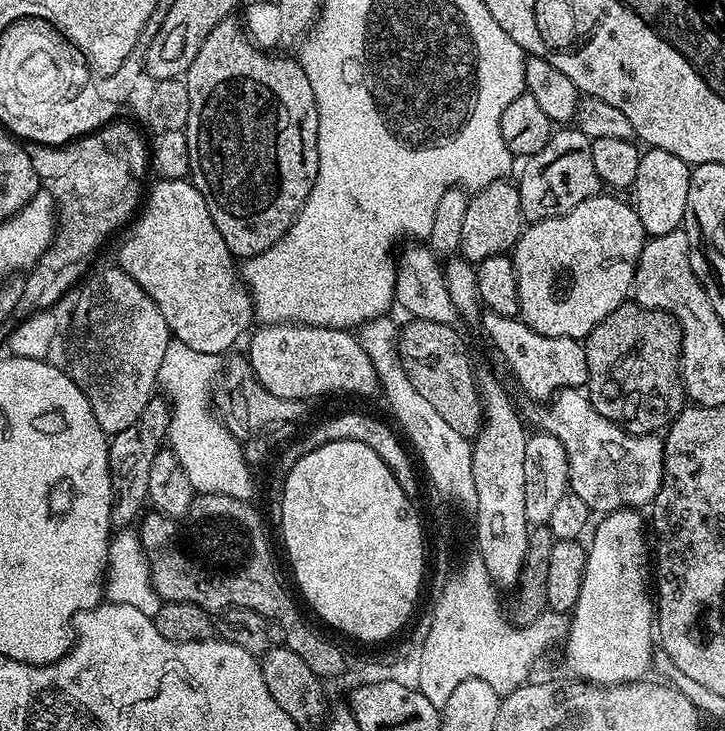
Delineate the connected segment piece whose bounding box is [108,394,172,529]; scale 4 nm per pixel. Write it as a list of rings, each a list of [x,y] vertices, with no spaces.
[[[153,394],[150,402],[146,402],[146,410],[138,414],[138,422],[134,422],[134,426],[126,426],[126,430],[111,437],[108,465],[112,475],[112,523],[117,529],[129,527],[145,511],[144,504],[149,503],[151,463],[162,449],[171,424],[171,403],[163,395]]]

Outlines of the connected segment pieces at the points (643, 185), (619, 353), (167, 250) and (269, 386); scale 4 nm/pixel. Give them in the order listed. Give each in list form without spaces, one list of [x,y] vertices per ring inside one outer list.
[[[648,148],[643,153],[638,162],[638,174],[634,178],[630,189],[631,199],[634,201],[634,207],[638,218],[642,222],[645,233],[649,237],[670,234],[675,228],[681,227],[684,222],[684,215],[688,213],[688,195],[690,194],[690,178],[692,177],[692,168],[678,154],[670,154],[661,148]]]
[[[635,302],[618,305],[583,341],[588,367],[586,395],[594,410],[633,434],[663,429],[686,407],[680,370],[683,341],[684,332],[671,312],[643,308]]]
[[[157,179],[155,183],[152,193],[149,196],[147,193],[142,207],[127,225],[128,233],[120,244],[118,267],[138,282],[138,286],[142,286],[142,290],[156,303],[158,310],[162,310],[169,333],[179,343],[190,346],[190,350],[202,350],[202,354],[220,356],[244,331],[247,333],[253,327],[252,297],[247,287],[238,282],[237,269],[236,272],[232,269],[234,257],[228,251],[218,226],[214,226],[210,210],[206,210],[206,198],[202,198],[191,179]]]
[[[309,322],[307,324],[264,324],[257,327],[255,331],[251,333],[252,341],[248,344],[248,364],[251,375],[255,377],[256,382],[259,383],[266,391],[274,393],[278,398],[290,399],[290,400],[302,400],[305,402],[311,401],[311,396],[328,396],[331,392],[345,392],[348,396],[372,396],[377,395],[380,388],[380,379],[376,376],[374,366],[370,362],[370,358],[362,350],[359,339],[355,335],[352,336],[348,332],[343,332],[343,327],[340,326],[320,326],[324,328],[315,328],[315,323]]]

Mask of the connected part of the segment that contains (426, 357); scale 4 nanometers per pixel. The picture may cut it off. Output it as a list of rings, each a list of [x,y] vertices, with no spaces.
[[[415,318],[407,321],[409,324],[399,329],[396,349],[400,352],[400,361],[418,394],[442,414],[442,418],[453,430],[458,430],[458,434],[469,438],[475,438],[480,432],[480,425],[484,423],[484,406],[480,389],[478,387],[477,369],[472,369],[472,356],[468,353],[468,348],[464,345],[464,340],[455,331],[451,324],[442,322],[430,322],[429,320],[418,320]]]

